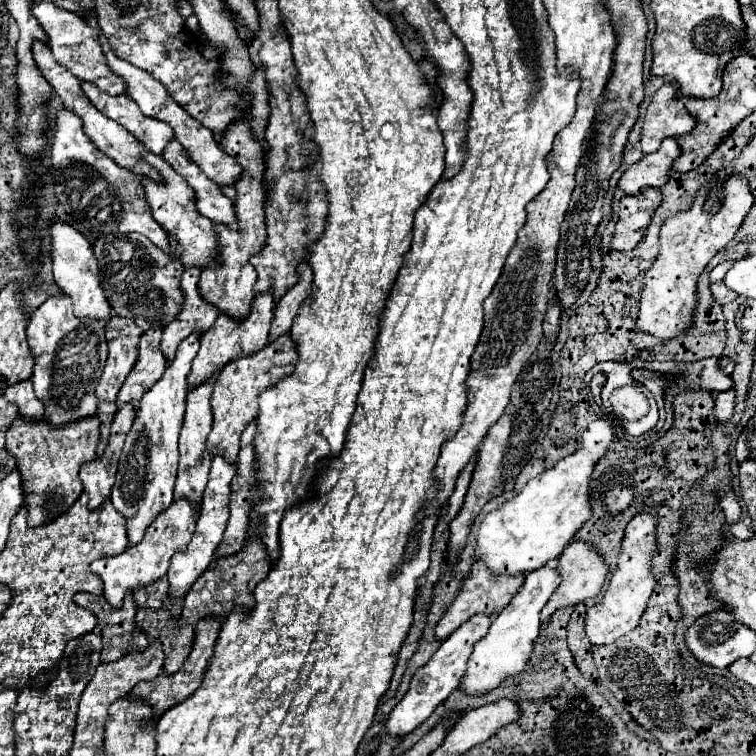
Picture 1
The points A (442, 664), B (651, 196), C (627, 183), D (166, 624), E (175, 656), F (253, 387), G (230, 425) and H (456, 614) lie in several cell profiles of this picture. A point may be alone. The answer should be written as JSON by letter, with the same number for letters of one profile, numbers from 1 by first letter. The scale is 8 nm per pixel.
{"A":1,"B":2,"C":3,"D":4,"E":4,"F":5,"G":5,"H":6}

